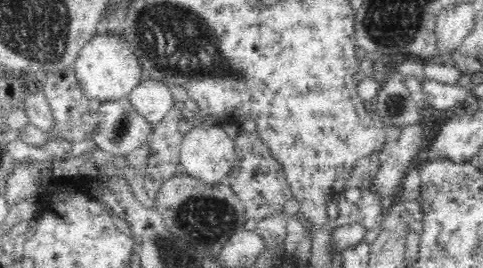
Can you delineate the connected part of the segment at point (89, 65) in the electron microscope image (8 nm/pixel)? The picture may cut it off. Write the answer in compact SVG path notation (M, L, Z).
M122 30L114 31L115 35L113 35L103 31L92 37L81 48L75 61L75 73L83 92L88 97L99 99L102 103L128 97L131 91L144 80L139 54L133 51L133 46L121 32Z

